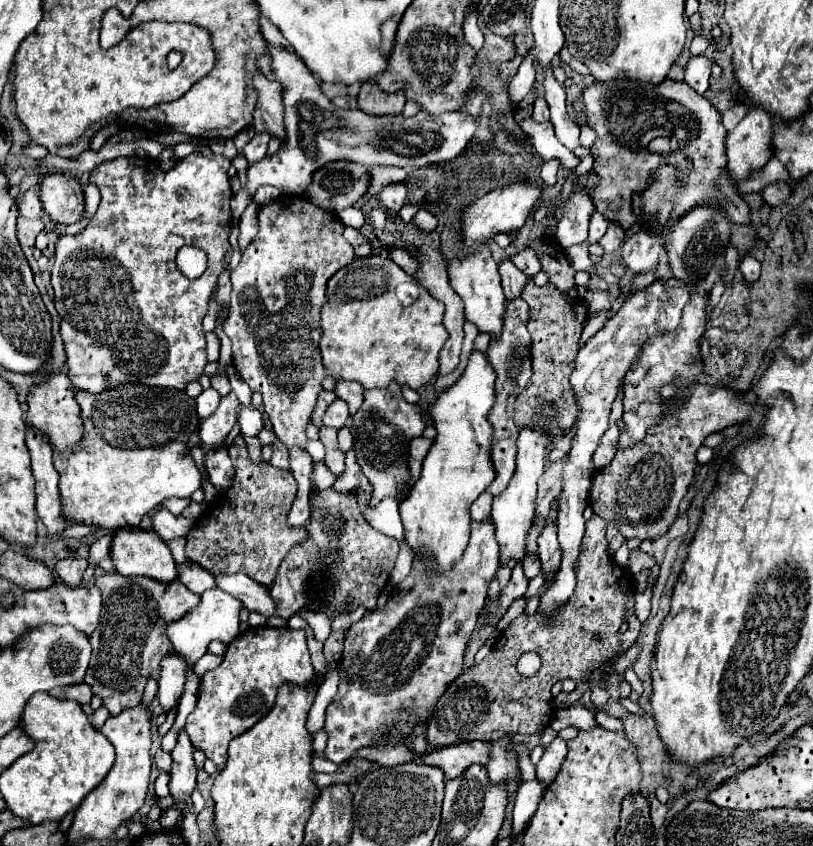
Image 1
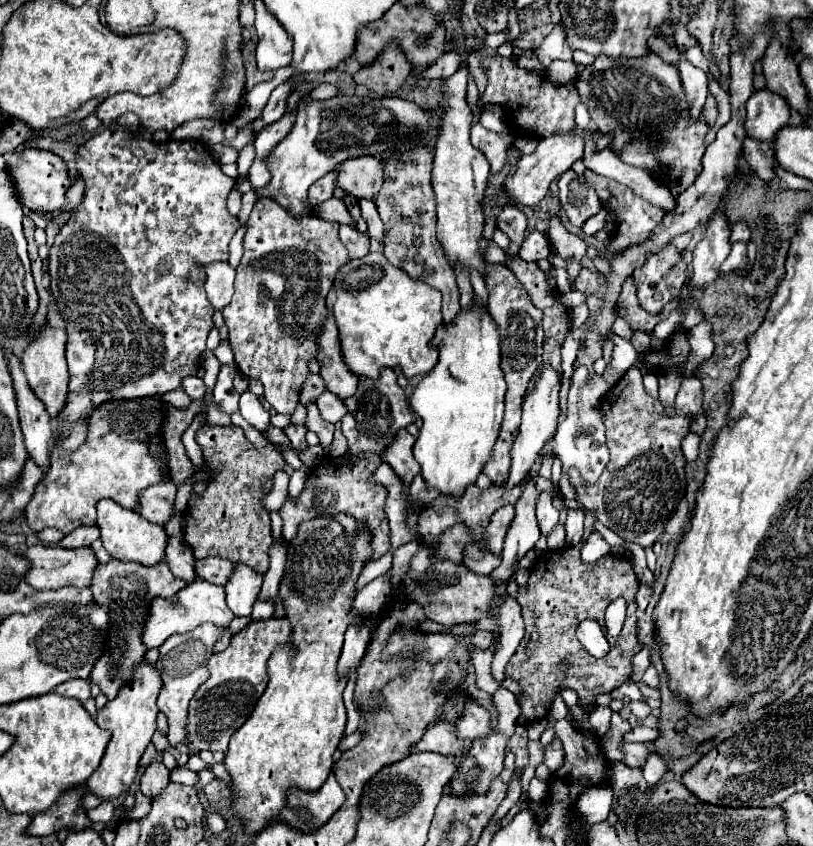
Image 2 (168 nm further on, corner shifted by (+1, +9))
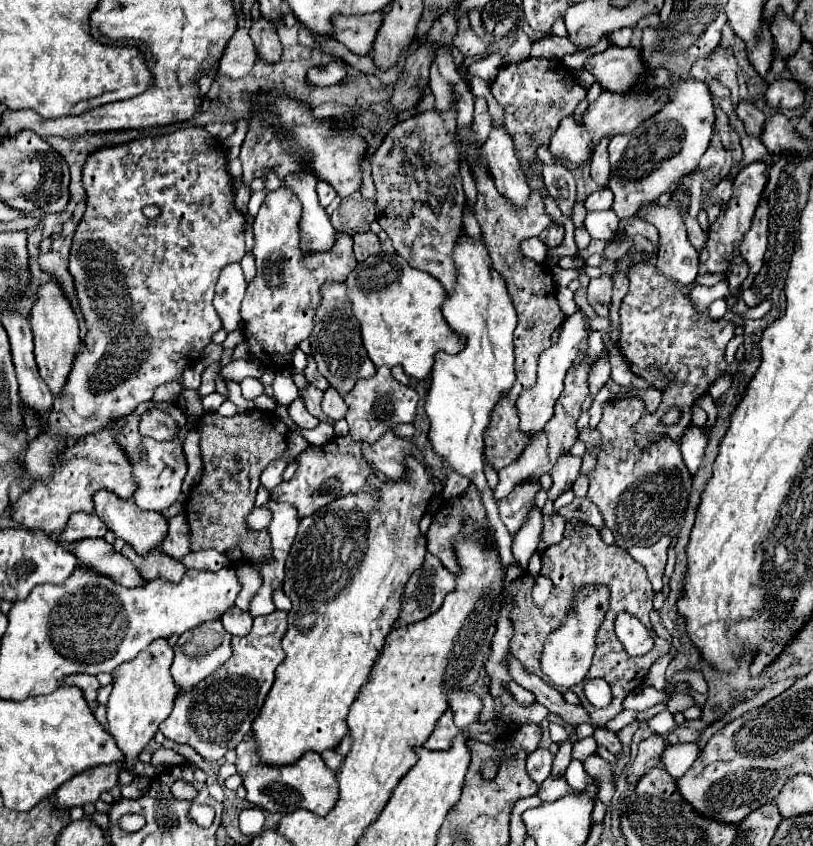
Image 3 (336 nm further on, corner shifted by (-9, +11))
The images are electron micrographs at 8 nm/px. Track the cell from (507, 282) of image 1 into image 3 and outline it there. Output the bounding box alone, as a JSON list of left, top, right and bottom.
[481,128,531,210]

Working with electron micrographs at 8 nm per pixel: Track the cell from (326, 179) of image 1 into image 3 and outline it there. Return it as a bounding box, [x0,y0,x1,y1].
[317,182,337,206]

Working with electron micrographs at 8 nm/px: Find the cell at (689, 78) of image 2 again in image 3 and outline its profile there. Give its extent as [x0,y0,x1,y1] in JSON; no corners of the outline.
[609,78,715,218]

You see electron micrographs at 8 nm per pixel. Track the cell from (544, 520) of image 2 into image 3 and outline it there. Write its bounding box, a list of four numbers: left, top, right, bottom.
[547,454,581,500]

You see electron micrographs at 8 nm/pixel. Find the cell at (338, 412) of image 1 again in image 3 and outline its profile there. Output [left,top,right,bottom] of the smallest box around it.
[321,388,347,420]

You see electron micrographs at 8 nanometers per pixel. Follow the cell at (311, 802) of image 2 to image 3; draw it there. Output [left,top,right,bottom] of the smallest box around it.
[237,740,339,816]

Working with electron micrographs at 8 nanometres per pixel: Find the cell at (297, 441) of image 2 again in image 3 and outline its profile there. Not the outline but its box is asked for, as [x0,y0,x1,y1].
[289,398,319,428]

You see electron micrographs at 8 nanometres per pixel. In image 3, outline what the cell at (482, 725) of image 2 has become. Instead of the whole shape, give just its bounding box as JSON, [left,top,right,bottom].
[449,690,483,730]

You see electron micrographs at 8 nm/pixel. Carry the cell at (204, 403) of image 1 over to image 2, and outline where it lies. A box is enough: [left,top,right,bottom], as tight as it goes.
[183,376,205,400]

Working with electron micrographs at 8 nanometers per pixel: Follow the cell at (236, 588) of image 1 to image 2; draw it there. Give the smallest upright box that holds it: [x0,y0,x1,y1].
[195,558,233,584]

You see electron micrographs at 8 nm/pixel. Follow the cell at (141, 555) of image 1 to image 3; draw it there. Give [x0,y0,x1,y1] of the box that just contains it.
[93,490,169,556]

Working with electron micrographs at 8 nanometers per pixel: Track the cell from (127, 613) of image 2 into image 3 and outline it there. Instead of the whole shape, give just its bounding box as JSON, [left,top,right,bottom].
[121,544,187,582]

